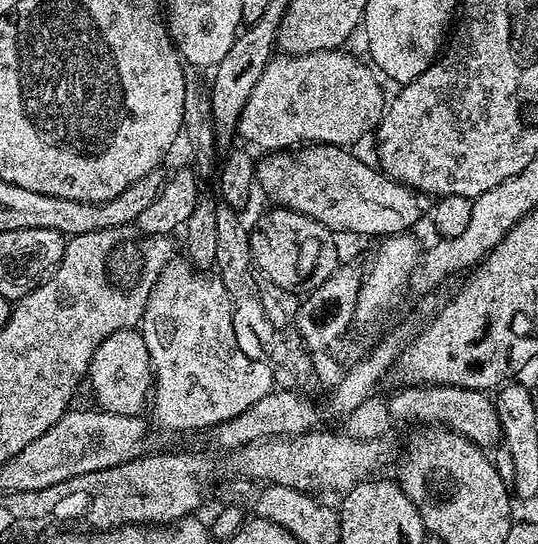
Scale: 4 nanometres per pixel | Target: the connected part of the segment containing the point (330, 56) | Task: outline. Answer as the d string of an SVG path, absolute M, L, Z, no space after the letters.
M333 48L303 56L278 54L271 58L264 74L260 74L260 82L256 82L256 90L252 90L240 114L237 135L243 136L248 143L258 148L266 148L262 150L290 150L295 146L315 144L335 144L337 148L350 148L369 132L371 135L382 121L388 96L382 93L383 81L376 75L375 69L365 59L357 60L352 53L346 51Z

